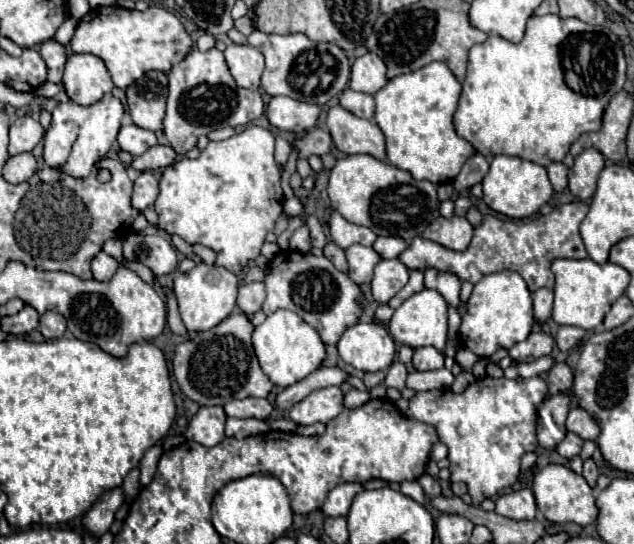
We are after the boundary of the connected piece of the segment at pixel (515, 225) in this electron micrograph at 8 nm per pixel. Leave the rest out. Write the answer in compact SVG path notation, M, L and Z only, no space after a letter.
M577 200L577 202L553 208L553 212L547 216L537 216L531 220L499 220L491 214L485 214L481 226L475 228L473 240L467 246L467 250L455 252L419 236L409 244L409 248L399 256L399 260L409 270L439 268L455 274L461 282L471 282L471 284L477 284L483 276L491 272L513 270L521 274L521 278L527 282L527 288L531 292L543 286L553 288L553 272L551 272L553 260L587 258L587 250L579 236L579 224L587 212L589 212L589 206Z

